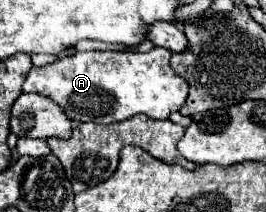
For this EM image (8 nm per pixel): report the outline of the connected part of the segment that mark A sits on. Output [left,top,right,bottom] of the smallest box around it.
[24,47,188,123]

